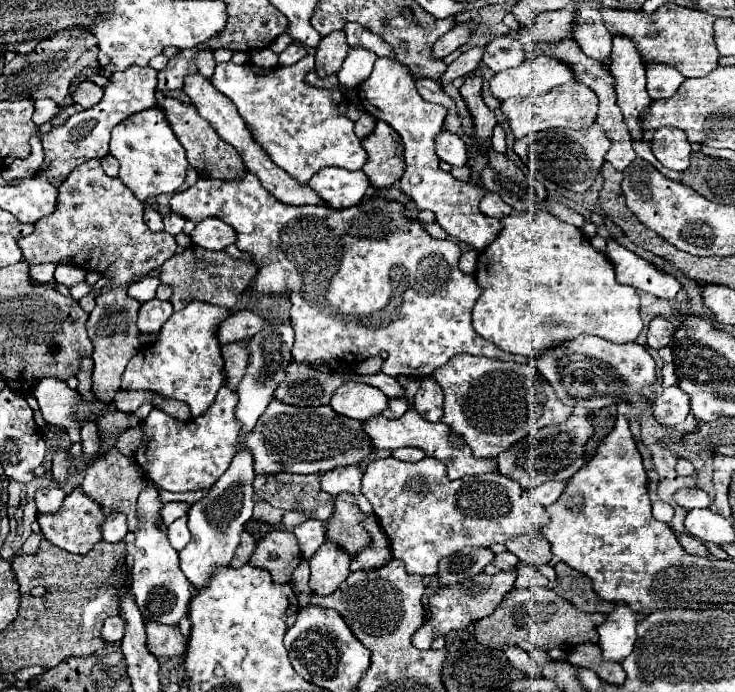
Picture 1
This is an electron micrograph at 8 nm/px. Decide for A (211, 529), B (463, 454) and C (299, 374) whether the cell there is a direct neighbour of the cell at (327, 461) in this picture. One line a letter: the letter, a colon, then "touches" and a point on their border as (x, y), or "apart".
A: touches (253, 461)
B: touches (369, 437)
C: touches (310, 406)

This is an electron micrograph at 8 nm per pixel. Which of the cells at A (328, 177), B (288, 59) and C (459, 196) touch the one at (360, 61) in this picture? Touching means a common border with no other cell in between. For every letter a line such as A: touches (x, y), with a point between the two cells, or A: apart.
A: apart
B: apart
C: touches (369, 74)

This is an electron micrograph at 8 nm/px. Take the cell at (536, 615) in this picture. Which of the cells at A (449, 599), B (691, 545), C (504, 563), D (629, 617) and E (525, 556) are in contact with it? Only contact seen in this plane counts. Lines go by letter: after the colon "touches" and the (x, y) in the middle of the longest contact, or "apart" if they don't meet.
A: touches (495, 608)
B: apart
C: apart
D: touches (598, 627)
E: apart

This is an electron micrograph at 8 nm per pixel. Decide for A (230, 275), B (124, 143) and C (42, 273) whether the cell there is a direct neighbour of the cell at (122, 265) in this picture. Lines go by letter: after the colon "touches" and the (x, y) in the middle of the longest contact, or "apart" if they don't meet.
A: touches (165, 260)
B: touches (130, 190)
C: touches (44, 263)

